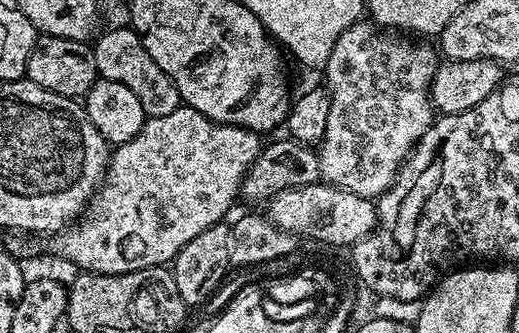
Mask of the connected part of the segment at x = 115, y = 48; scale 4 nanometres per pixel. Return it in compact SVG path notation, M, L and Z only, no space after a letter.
M124 27L113 28L105 33L102 31L92 41L91 47L95 54L98 77L111 82L123 82L123 86L127 86L127 90L132 90L135 98L139 98L146 117L171 114L171 110L182 107L181 95L179 90L175 90L175 82L171 82L171 78L167 78L167 74L159 70L155 58L147 54L139 34L133 31L132 27Z

